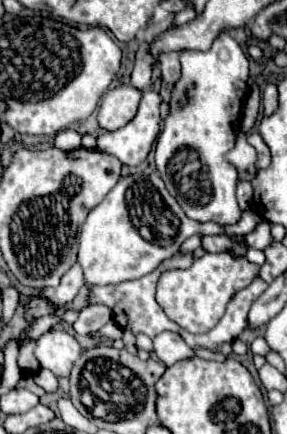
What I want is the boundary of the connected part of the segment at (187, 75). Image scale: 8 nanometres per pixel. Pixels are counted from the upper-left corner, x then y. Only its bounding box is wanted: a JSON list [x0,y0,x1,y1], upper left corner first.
[155,31,249,225]

